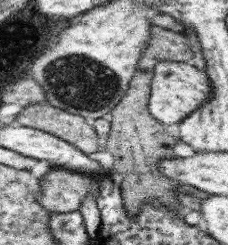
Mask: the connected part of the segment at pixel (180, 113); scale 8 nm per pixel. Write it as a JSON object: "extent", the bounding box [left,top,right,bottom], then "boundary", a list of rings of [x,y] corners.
{"extent":[149,60,211,124],"boundary":[[[160,60],[153,71],[151,92],[149,97],[149,112],[162,124],[180,124],[187,115],[198,109],[211,96],[211,83],[205,70],[198,69],[191,63],[176,60]]]}

